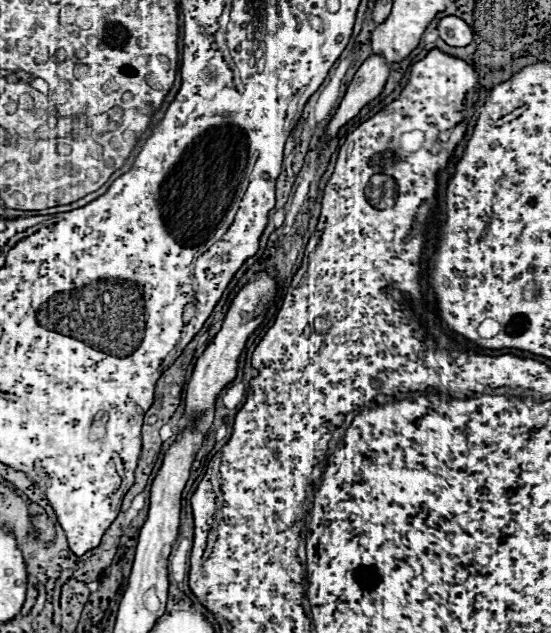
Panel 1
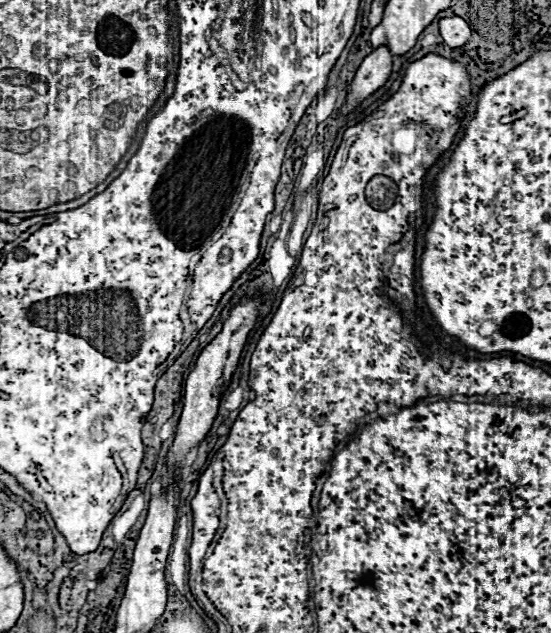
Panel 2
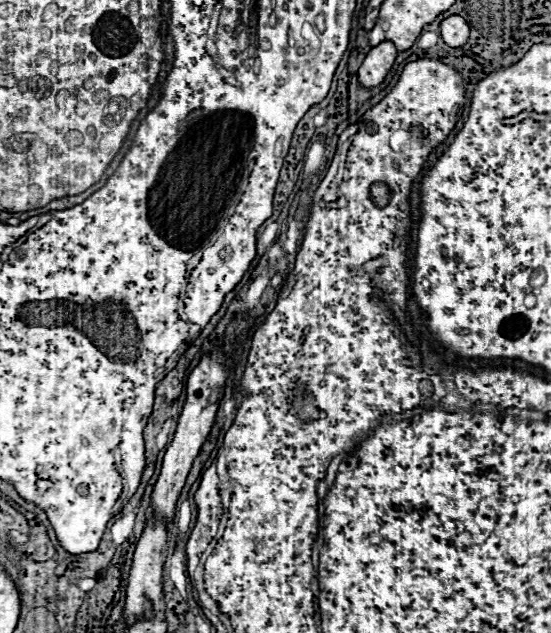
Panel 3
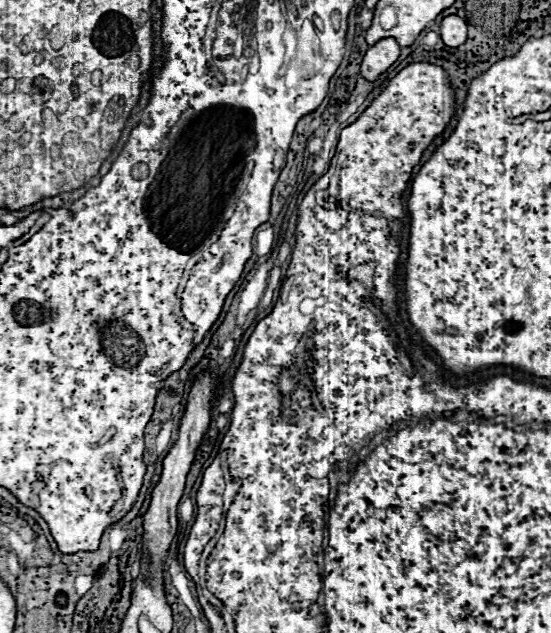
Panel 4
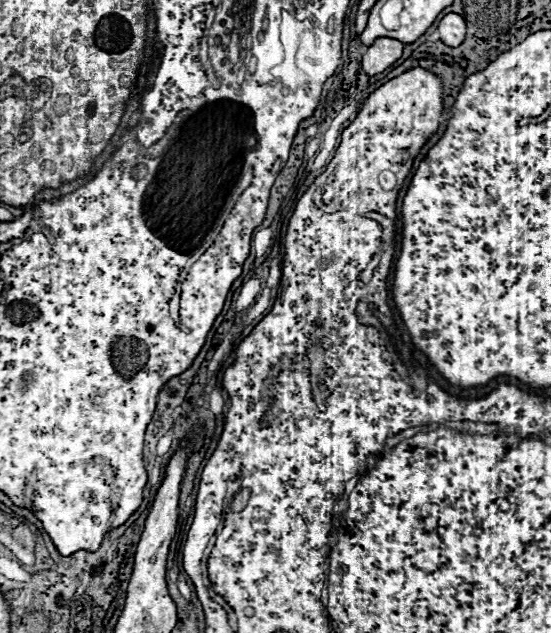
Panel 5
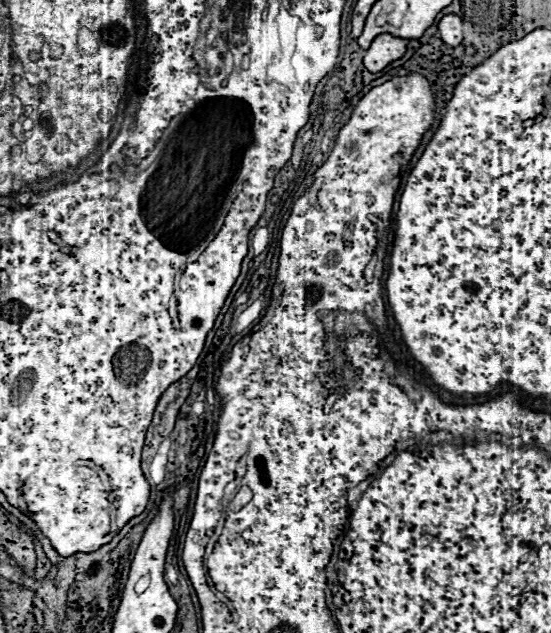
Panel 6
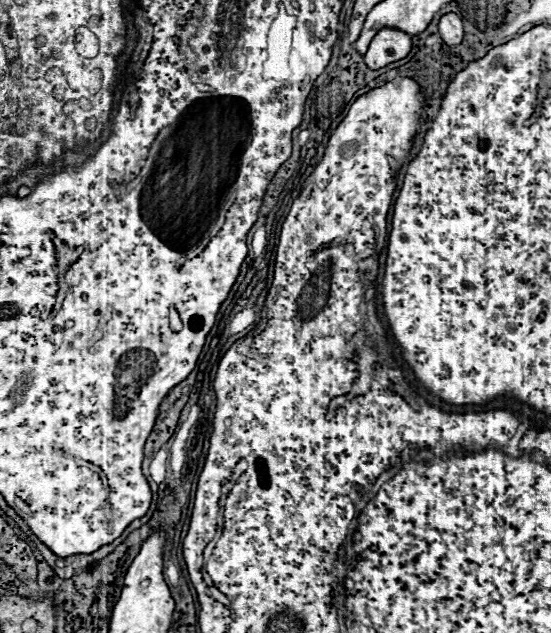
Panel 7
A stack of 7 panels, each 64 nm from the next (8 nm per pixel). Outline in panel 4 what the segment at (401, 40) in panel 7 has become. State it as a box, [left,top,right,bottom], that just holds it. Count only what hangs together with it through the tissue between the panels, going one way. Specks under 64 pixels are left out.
[360,38,400,82]

